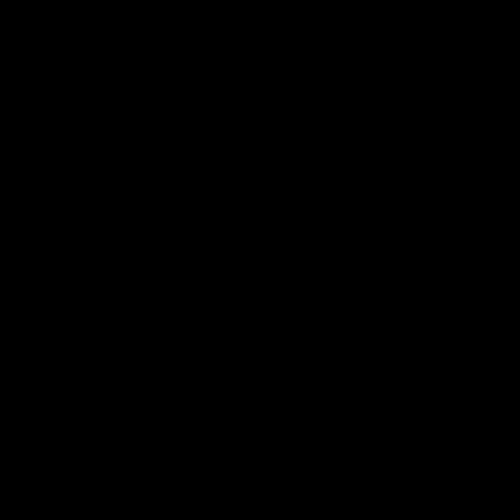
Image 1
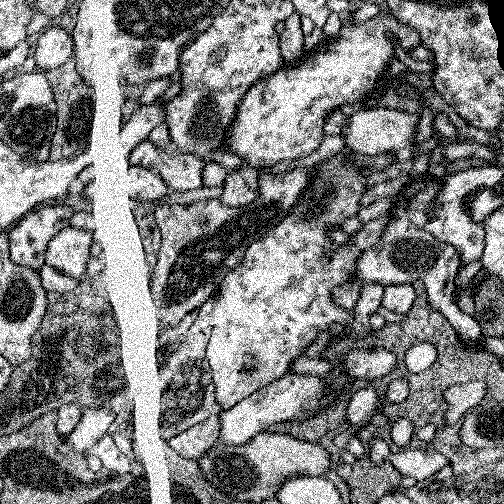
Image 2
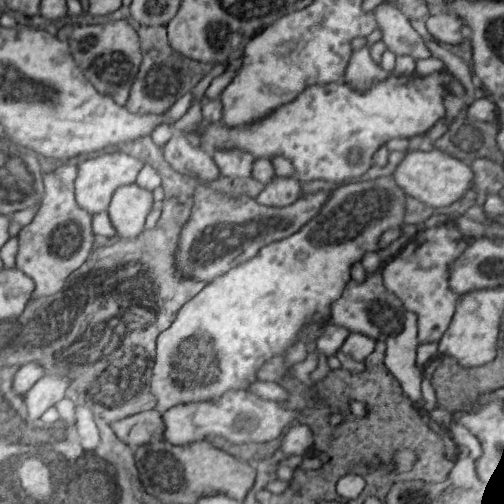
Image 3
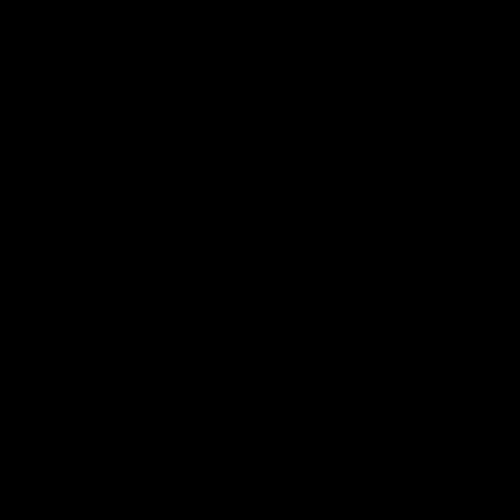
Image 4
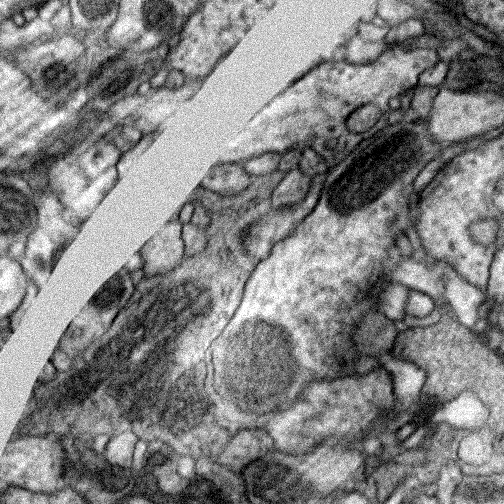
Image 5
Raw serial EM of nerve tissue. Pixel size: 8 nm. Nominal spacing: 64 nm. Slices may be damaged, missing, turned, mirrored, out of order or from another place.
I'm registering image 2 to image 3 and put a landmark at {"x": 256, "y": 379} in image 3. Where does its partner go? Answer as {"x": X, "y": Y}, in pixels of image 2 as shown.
{"x": 311, "y": 359}

